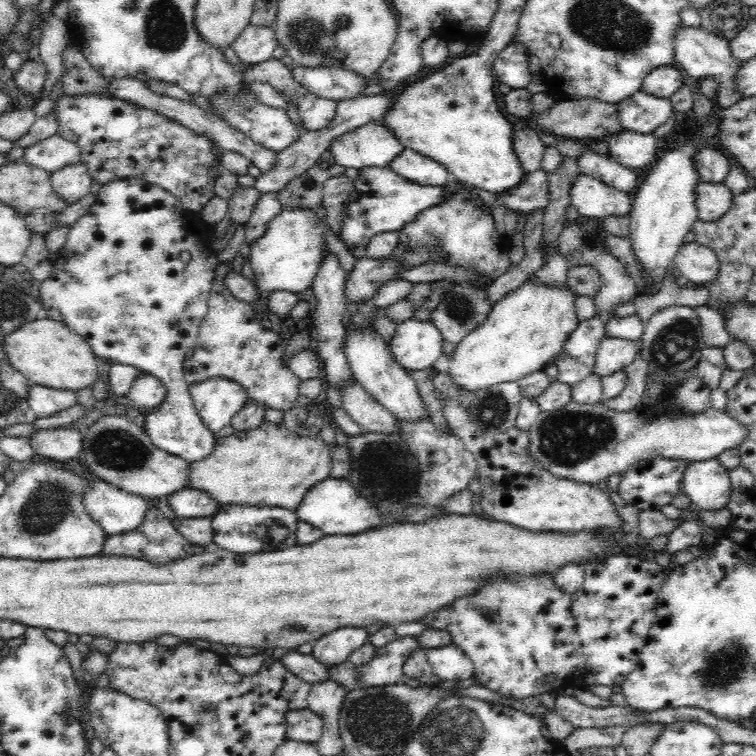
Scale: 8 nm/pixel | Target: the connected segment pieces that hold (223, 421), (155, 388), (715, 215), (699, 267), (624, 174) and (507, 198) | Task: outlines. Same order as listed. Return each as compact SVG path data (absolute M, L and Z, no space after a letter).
M227 378L192 383L189 393L198 416L213 435L231 424L232 418L242 410L248 399L244 387Z
M142 371L132 382L127 396L133 402L131 411L141 412L142 409L148 414L159 408L160 402L167 396L167 390L159 378Z
M699 180L695 188L697 218L702 222L718 221L731 209L733 194L722 183Z
M696 241L683 243L673 258L673 264L684 278L697 286L715 280L719 272L719 258L714 251Z
M588 149L577 158L581 174L587 174L604 182L611 189L625 191L634 196L640 178L632 172L634 169L626 168L610 157L598 155Z
M542 168L529 172L518 186L498 196L498 200L518 214L545 210L548 205L548 173Z

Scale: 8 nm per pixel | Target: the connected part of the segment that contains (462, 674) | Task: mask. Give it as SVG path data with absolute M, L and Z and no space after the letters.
M452 644L440 648L429 648L426 651L428 662L440 681L453 680L457 682L474 678L472 661L458 646Z

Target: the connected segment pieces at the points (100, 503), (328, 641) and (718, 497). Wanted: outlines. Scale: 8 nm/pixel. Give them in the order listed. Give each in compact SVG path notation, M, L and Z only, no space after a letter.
M93 478L93 486L84 494L83 503L92 521L98 523L107 535L134 530L144 518L149 499L127 494L116 486Z
M364 627L334 629L313 642L311 655L325 667L333 667L349 660L350 655L367 640Z
M717 458L692 462L685 470L681 491L704 510L720 510L728 504L732 484L729 470Z

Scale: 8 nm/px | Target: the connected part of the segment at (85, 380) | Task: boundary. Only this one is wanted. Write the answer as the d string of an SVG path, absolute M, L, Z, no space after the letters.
M48 317L19 326L3 342L3 350L7 353L12 369L20 371L32 385L76 391L91 387L96 380L97 356L92 352L91 346L63 322Z

